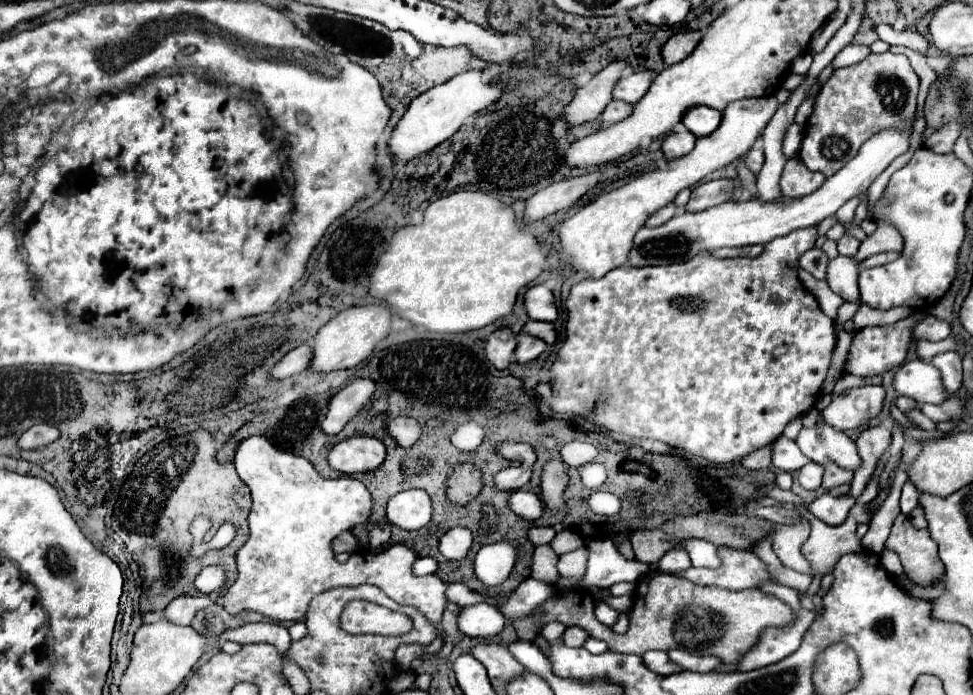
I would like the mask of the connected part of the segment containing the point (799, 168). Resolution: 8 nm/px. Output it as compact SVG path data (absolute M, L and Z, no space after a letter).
M791 157L787 159L783 173L781 173L781 193L785 197L803 197L809 191L813 193L815 189L819 189L823 185L825 177L821 173L809 171L803 161L799 157Z

